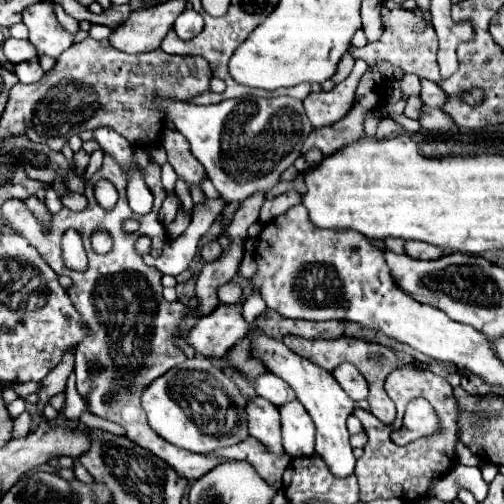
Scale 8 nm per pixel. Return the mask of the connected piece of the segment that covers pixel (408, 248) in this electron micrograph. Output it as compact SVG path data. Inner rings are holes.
M406 241L406 243L404 243L404 251L406 251L406 255L410 255L412 259L424 259L424 261L442 257L442 249L440 249L440 247L428 245L428 243L422 243L422 241Z

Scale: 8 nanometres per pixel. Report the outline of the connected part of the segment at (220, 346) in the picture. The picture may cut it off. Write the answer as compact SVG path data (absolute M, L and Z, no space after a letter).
M218 305L208 317L198 321L186 339L196 353L202 353L210 361L218 361L232 345L244 339L246 333L248 323L242 317L242 305Z

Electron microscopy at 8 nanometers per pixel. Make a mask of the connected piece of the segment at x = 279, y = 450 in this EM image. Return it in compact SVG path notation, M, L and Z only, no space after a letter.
M256 397L254 401L248 401L246 413L248 413L250 435L256 437L260 443L264 443L270 453L284 455L286 451L280 445L280 413L278 413L278 407L264 401L262 397Z

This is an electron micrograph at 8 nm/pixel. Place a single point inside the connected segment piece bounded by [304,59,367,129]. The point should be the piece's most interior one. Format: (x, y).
(323, 108)

